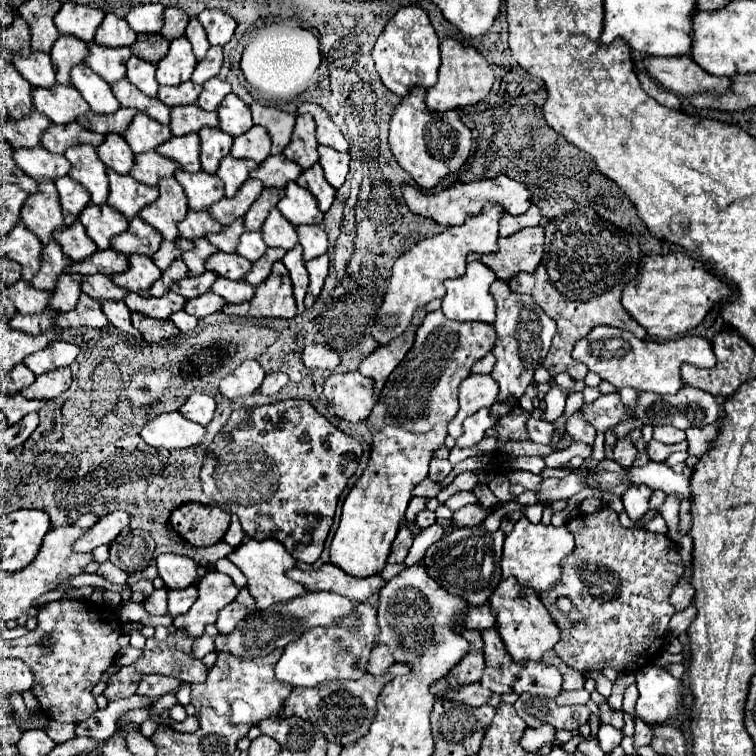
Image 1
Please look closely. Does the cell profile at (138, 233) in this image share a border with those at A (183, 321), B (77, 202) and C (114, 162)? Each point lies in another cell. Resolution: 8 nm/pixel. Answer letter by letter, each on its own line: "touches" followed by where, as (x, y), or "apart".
A: apart
B: apart
C: apart

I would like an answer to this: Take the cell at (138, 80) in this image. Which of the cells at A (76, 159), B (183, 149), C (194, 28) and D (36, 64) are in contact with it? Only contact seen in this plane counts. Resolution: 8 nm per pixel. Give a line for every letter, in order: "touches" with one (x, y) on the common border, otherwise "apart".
A: apart
B: apart
C: apart
D: apart

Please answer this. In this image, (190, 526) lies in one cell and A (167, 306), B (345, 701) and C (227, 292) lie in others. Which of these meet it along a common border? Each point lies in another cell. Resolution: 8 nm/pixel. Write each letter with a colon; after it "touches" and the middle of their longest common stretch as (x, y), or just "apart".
A: apart
B: apart
C: apart

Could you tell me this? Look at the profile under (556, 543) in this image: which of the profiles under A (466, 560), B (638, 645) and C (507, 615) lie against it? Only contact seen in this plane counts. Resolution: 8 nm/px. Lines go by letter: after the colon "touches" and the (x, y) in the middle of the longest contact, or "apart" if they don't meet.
A: touches (501, 556)
B: touches (563, 560)
C: touches (521, 584)

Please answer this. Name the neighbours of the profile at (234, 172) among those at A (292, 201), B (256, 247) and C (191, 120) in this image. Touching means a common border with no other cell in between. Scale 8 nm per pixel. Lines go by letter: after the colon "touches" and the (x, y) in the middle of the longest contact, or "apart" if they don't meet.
A: apart
B: apart
C: apart

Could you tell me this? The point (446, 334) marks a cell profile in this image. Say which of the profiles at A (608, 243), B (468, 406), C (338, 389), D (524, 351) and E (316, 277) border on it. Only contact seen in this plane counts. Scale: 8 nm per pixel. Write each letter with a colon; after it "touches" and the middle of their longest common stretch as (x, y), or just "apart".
A: apart
B: touches (458, 404)
C: touches (373, 406)
D: touches (496, 336)
E: apart

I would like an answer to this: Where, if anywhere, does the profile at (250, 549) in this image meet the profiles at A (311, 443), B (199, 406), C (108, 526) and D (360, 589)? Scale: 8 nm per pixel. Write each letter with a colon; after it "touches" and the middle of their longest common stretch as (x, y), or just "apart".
A: touches (277, 541)
B: apart
C: apart
D: touches (293, 580)

